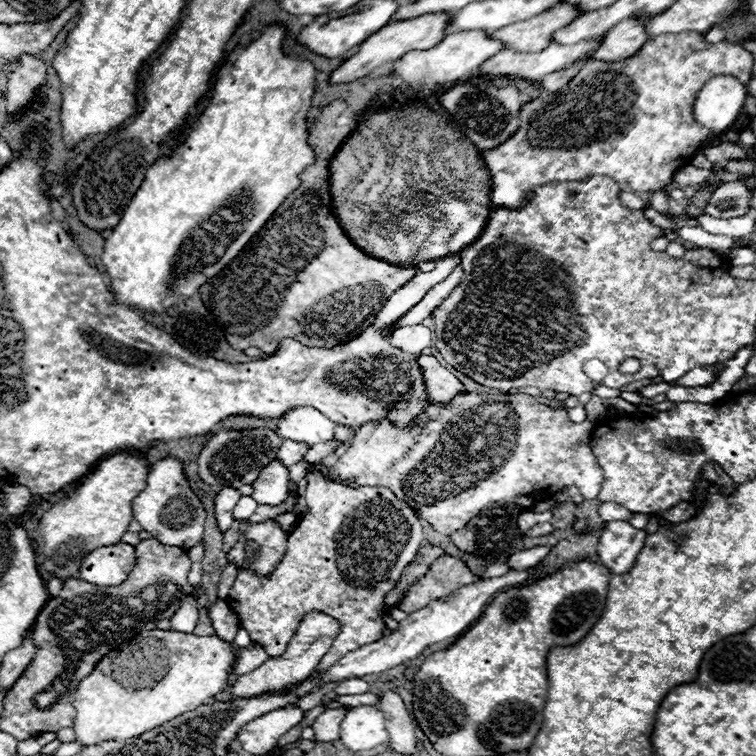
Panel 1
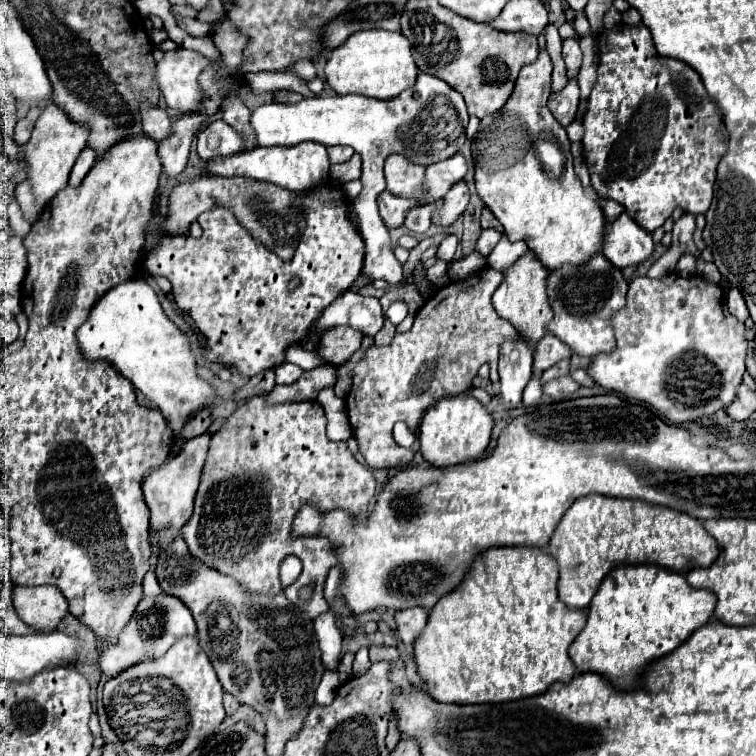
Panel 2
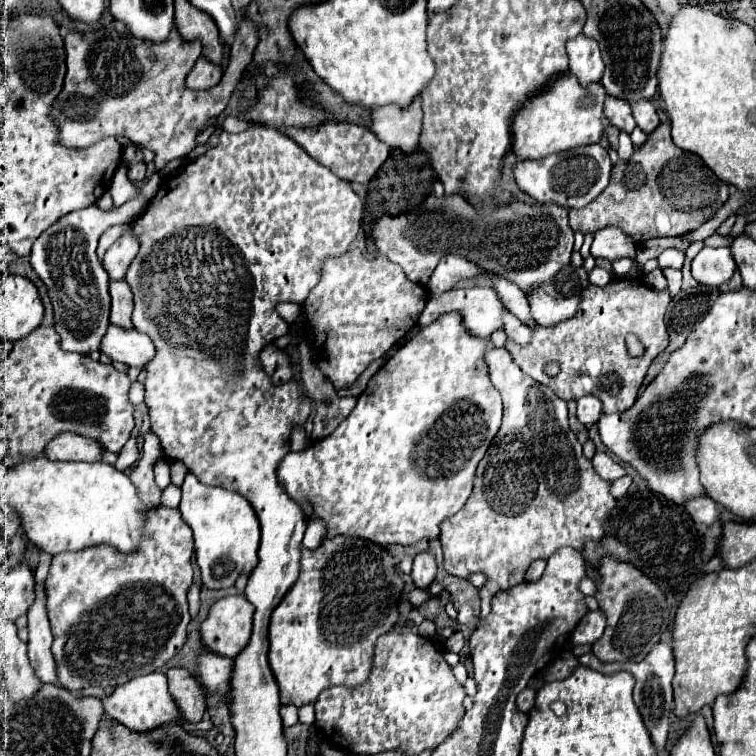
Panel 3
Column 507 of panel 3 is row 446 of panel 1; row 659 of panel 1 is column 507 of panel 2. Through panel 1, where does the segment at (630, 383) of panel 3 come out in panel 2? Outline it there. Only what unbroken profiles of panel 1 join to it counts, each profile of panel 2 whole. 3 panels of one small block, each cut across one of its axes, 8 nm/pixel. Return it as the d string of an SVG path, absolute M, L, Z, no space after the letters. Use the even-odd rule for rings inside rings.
M484 268L476 276L470 276L460 282L450 282L444 288L438 288L434 296L418 310L414 318L414 326L404 332L396 334L388 346L372 346L368 348L366 356L356 364L352 372L352 390L346 396L346 410L348 420L358 440L360 454L366 458L370 468L394 468L412 460L414 450L396 446L393 439L393 426L396 422L406 422L412 432L418 430L422 414L436 404L440 398L464 394L472 388L472 380L482 364L490 364L490 380L498 384L498 350L500 344L506 340L516 340L518 332L512 324L502 320L494 306L492 294L504 280L504 274L494 268Z

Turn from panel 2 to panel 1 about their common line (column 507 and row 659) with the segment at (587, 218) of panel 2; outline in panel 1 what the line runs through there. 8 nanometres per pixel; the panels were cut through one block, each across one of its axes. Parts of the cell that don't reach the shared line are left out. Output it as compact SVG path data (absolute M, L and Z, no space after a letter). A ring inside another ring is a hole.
M148 630L146 634L138 634L130 642L118 646L106 654L106 658L96 666L94 674L84 678L76 690L76 720L74 732L76 742L86 748L104 740L132 740L140 734L162 726L164 722L182 716L188 710L196 710L206 704L208 698L224 690L228 682L228 674L236 664L236 650L216 636L194 636L172 630Z

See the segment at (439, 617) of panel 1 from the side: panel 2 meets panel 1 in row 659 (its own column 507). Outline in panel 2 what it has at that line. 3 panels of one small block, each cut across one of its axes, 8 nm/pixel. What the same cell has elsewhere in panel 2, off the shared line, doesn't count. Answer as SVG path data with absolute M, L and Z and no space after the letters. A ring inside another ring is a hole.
M522 338L500 346L500 396L506 412L512 412L522 402L522 392L532 378L534 352Z

